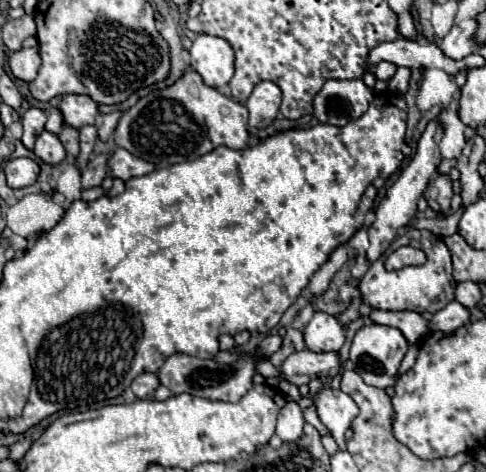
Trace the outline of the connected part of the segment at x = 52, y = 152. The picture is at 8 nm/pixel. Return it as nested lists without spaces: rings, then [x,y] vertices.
[[[43,132],[37,142],[35,142],[35,148],[33,148],[35,156],[41,158],[43,164],[49,164],[49,166],[57,166],[65,160],[65,148],[63,144],[59,142],[59,138],[55,134],[49,134],[49,132]]]

